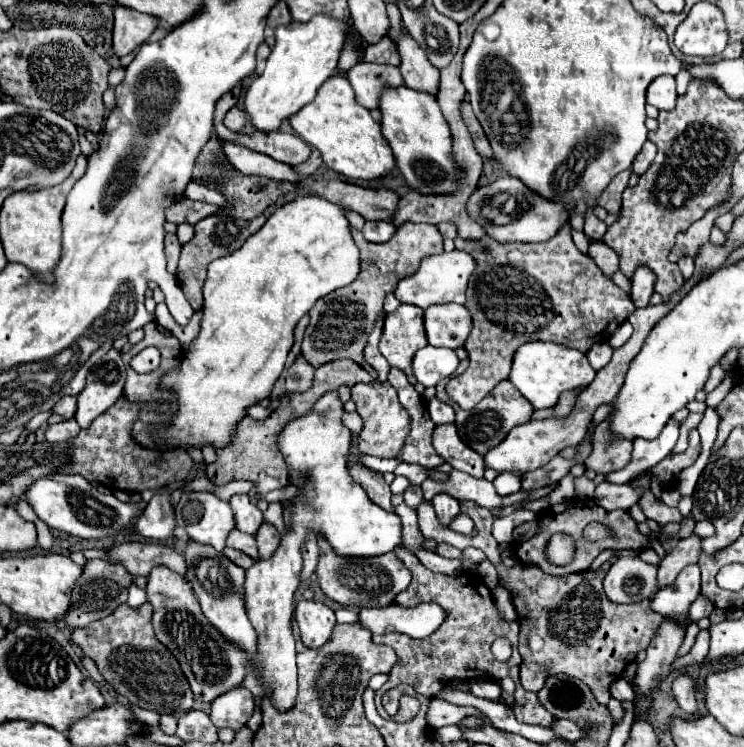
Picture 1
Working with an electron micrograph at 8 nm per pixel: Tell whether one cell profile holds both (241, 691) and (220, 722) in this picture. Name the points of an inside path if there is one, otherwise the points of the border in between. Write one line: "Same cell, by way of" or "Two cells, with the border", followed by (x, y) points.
Same cell, by way of (221, 713)

